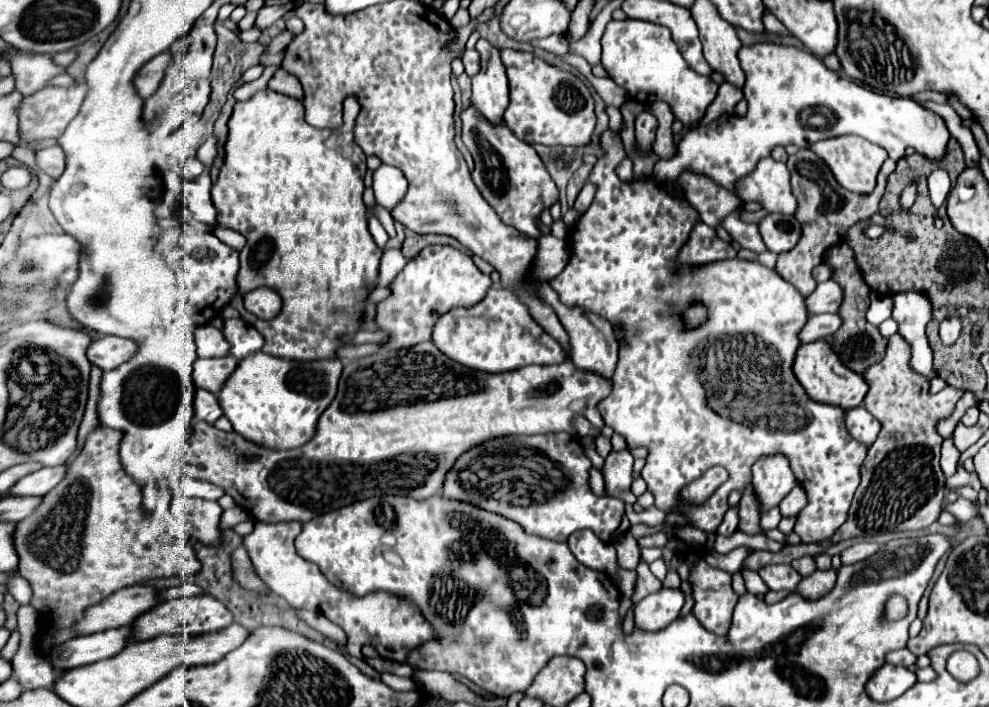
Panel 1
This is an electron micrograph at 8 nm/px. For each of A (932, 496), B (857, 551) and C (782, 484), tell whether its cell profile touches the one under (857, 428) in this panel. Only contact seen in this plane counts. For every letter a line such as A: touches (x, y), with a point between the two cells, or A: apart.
A: touches (877, 421)
B: apart
C: apart

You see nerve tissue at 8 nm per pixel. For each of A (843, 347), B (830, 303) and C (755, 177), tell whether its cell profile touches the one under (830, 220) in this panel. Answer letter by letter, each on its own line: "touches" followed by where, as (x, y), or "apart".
A: touches (829, 248)
B: touches (812, 291)
C: touches (790, 188)

